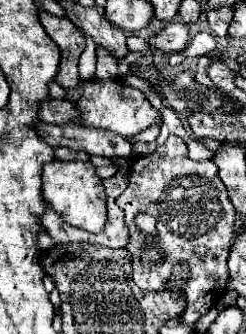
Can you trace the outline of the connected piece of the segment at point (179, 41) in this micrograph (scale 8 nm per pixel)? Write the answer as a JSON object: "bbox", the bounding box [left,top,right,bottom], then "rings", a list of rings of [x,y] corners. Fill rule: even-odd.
{"bbox":[148,21,190,53],"rings":[[[172,21],[156,37],[148,39],[148,43],[150,47],[156,47],[164,53],[182,51],[190,43],[190,27],[182,21]]]}

